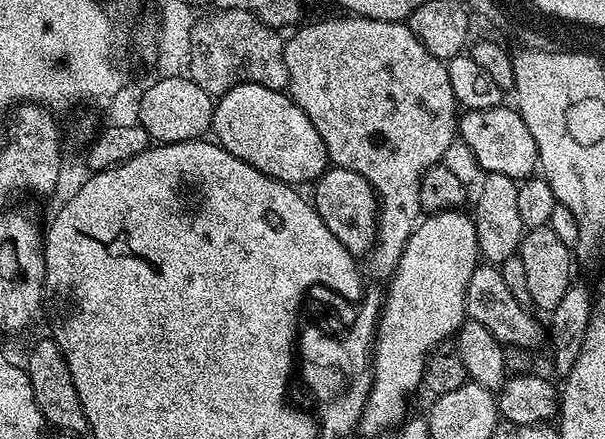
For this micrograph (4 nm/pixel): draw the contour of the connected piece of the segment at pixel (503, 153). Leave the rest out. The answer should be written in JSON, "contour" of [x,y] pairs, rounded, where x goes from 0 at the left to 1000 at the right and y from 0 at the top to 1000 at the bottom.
{"contour":[[[853,244],[764,253],[759,264],[759,317],[779,333],[779,351],[785,351],[785,369],[792,369],[797,394],[838,396],[838,405],[860,415],[879,403],[886,394],[881,390],[889,390],[888,326],[884,314],[878,314],[878,296]]]}

